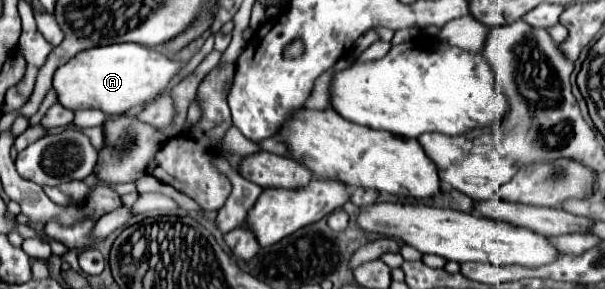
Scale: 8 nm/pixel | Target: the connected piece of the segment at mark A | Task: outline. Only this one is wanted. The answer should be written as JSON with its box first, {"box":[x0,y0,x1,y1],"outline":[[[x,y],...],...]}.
{"box":[52,43,182,115],"outline":[[[120,43],[86,49],[54,71],[52,87],[62,107],[70,111],[98,109],[106,115],[128,113],[140,103],[150,103],[180,71],[182,63],[138,43]]]}

